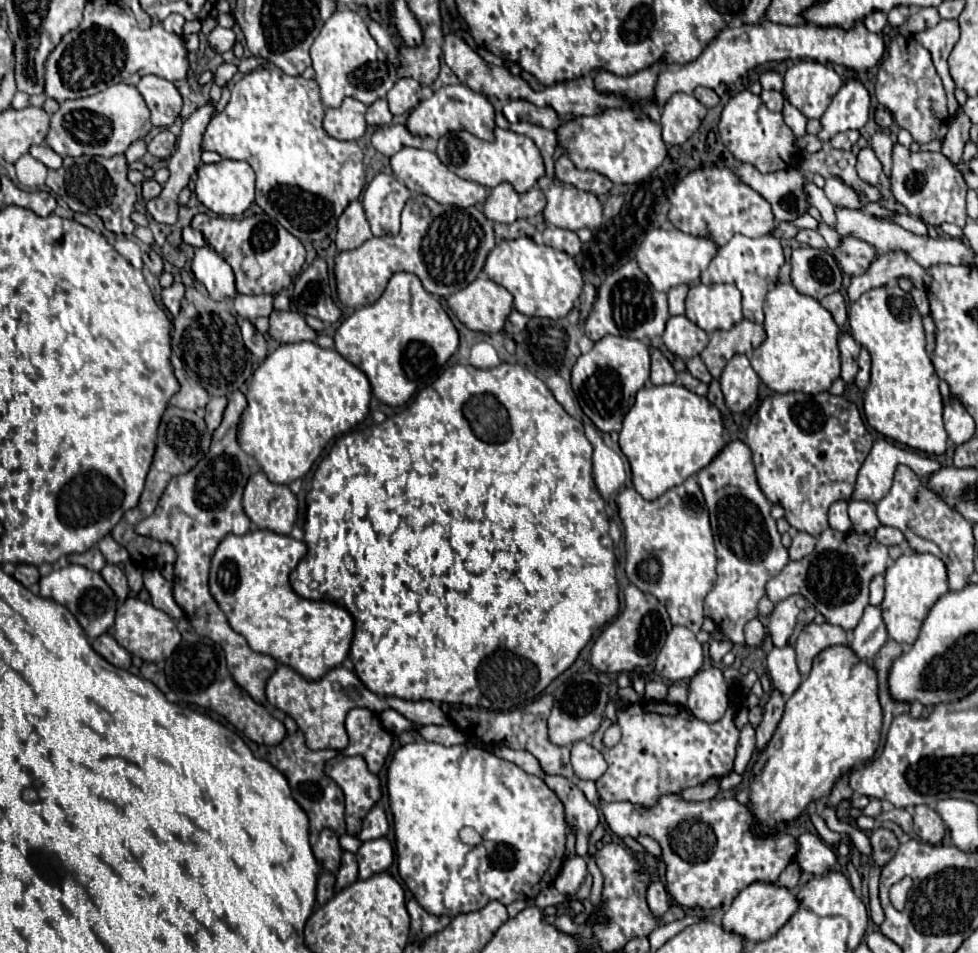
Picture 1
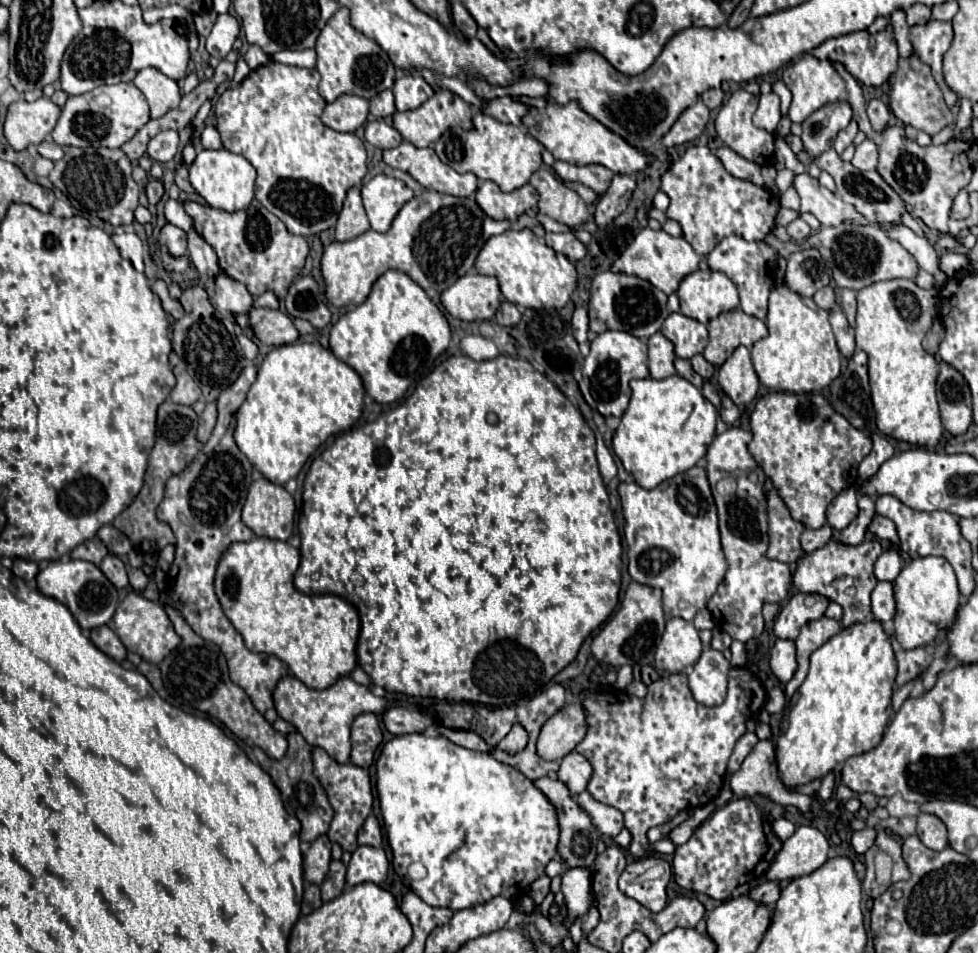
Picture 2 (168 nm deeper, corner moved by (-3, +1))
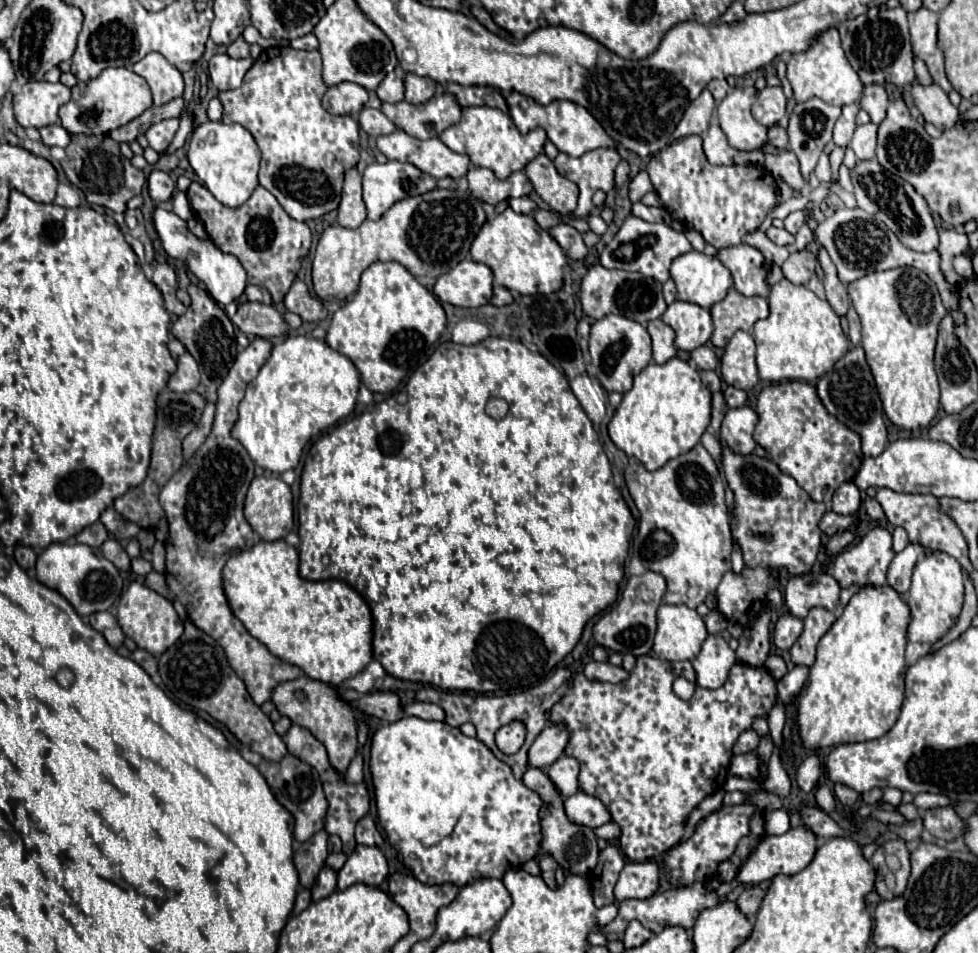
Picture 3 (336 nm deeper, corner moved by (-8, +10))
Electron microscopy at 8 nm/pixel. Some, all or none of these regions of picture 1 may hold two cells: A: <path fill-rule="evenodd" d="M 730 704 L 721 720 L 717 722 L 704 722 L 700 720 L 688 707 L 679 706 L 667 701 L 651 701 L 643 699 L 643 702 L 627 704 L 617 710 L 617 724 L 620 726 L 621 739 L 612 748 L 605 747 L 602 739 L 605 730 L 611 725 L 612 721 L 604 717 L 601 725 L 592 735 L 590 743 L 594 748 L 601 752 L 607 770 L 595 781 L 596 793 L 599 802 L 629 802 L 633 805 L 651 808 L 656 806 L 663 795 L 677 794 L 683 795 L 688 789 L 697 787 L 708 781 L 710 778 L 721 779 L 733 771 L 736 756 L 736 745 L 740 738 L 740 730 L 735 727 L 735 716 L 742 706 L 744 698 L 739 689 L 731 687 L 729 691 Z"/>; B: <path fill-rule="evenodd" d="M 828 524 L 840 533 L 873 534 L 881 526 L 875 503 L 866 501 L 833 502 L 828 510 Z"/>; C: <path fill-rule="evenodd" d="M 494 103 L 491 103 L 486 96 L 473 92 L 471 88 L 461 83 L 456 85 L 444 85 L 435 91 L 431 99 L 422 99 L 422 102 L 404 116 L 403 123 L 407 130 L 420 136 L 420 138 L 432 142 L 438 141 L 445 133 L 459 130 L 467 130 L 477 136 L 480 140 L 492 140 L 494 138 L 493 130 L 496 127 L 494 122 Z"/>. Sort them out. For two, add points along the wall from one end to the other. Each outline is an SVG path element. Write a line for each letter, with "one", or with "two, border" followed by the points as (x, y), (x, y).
A: one
B: two, border (849, 501), (847, 512), (852, 530)
C: one

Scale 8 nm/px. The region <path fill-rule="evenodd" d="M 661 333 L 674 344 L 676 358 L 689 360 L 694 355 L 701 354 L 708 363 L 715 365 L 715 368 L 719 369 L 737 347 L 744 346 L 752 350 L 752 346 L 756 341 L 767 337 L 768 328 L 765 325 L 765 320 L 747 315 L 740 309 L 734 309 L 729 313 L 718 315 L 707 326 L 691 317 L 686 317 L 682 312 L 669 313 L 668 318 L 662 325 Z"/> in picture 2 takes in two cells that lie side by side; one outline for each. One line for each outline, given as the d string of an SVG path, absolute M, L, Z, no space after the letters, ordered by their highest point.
M740 309L722 313L707 324L709 343L701 353L706 361L719 369L737 347L752 350L756 341L767 337L765 320L747 315Z
M682 312L669 313L661 333L674 344L676 358L691 359L704 352L709 343L707 326L686 317Z

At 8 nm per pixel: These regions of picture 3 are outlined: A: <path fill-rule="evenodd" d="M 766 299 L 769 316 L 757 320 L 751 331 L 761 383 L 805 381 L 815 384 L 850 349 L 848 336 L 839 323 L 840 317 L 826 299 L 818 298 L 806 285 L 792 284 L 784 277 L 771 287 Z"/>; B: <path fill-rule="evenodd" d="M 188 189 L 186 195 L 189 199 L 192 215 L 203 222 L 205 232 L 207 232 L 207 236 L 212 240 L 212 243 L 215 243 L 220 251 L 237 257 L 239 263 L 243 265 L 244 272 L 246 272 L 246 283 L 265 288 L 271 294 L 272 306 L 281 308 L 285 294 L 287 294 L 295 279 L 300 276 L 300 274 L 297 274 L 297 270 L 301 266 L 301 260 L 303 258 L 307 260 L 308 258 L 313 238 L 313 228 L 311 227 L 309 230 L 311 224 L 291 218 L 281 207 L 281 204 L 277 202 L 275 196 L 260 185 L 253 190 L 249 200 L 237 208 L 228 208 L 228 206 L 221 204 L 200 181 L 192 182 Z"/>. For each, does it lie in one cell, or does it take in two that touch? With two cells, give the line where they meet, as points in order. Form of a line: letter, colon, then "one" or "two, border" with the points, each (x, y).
A: one
B: one

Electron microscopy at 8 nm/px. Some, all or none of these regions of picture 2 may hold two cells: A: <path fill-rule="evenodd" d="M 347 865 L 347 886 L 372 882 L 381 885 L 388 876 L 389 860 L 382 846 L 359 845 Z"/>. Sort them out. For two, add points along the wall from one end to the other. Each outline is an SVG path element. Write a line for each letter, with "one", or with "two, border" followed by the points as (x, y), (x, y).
A: one

